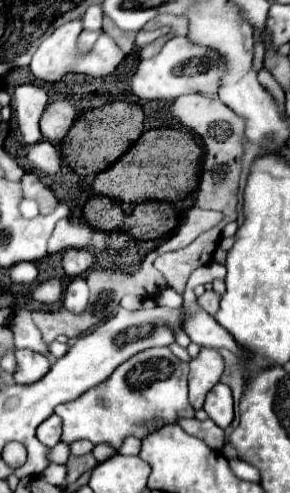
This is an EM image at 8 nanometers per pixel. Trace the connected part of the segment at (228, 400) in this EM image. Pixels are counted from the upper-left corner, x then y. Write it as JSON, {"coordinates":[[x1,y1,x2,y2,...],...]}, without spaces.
{"coordinates":[[218,383,206,397,204,403,204,411,208,413,208,417,220,425,222,429,226,429,232,419,234,419,234,403,232,403,232,391,228,385]]}

